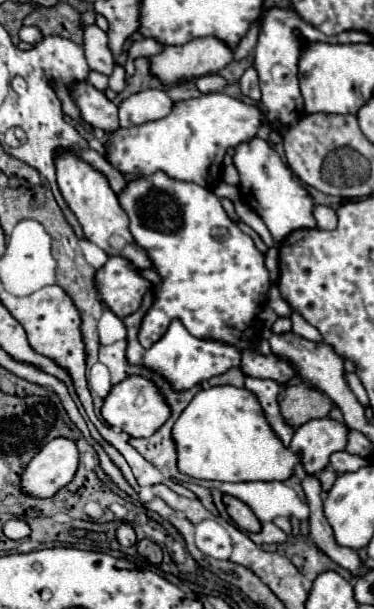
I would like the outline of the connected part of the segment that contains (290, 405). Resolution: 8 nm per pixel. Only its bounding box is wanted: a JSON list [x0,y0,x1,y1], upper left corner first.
[277,384,331,428]

